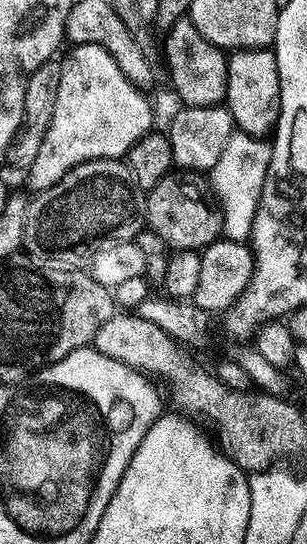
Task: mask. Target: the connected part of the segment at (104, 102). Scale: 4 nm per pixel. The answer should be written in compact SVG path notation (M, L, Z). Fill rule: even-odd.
M77 44L71 50L73 52L65 58L64 65L60 68L60 81L57 84L55 81L54 84L56 101L52 107L52 121L46 130L46 138L42 138L42 147L26 170L27 191L32 194L46 190L53 180L60 180L70 170L74 170L74 166L87 160L118 160L127 157L134 142L138 142L138 138L154 128L152 104L144 97L147 95L135 88L126 78L126 74L122 74L122 70L118 70L118 62L110 58L110 54L101 44Z

